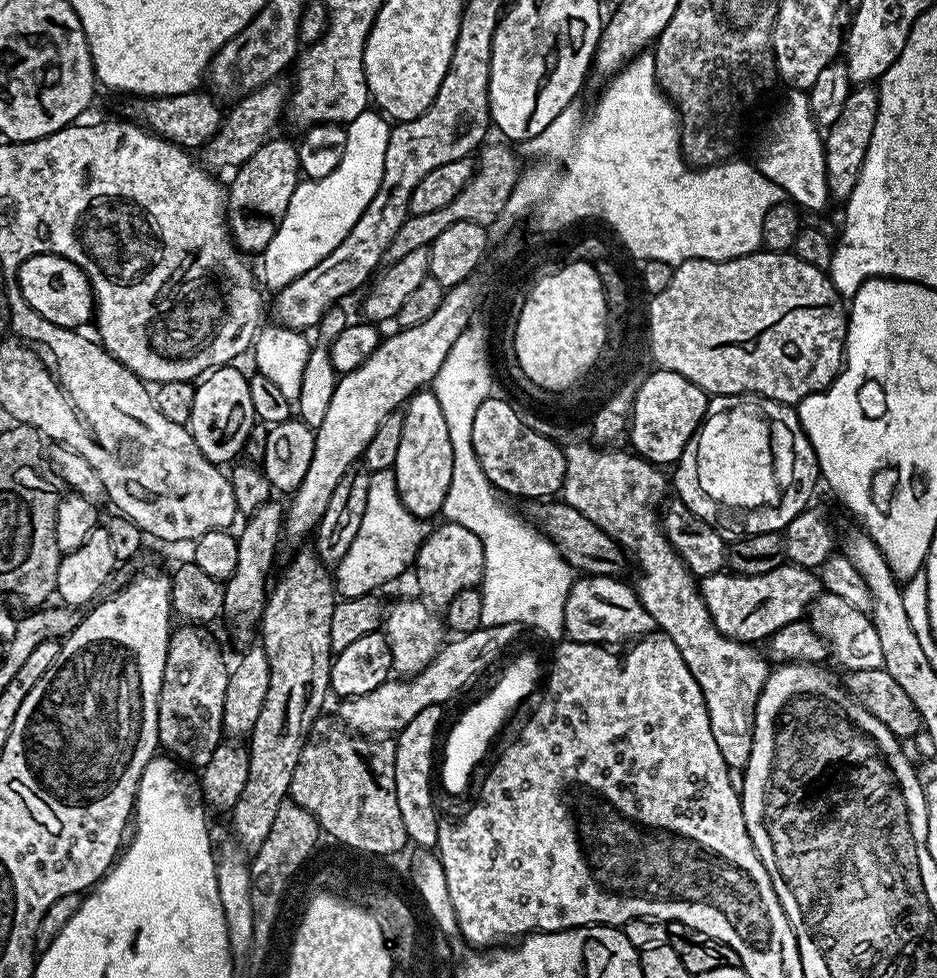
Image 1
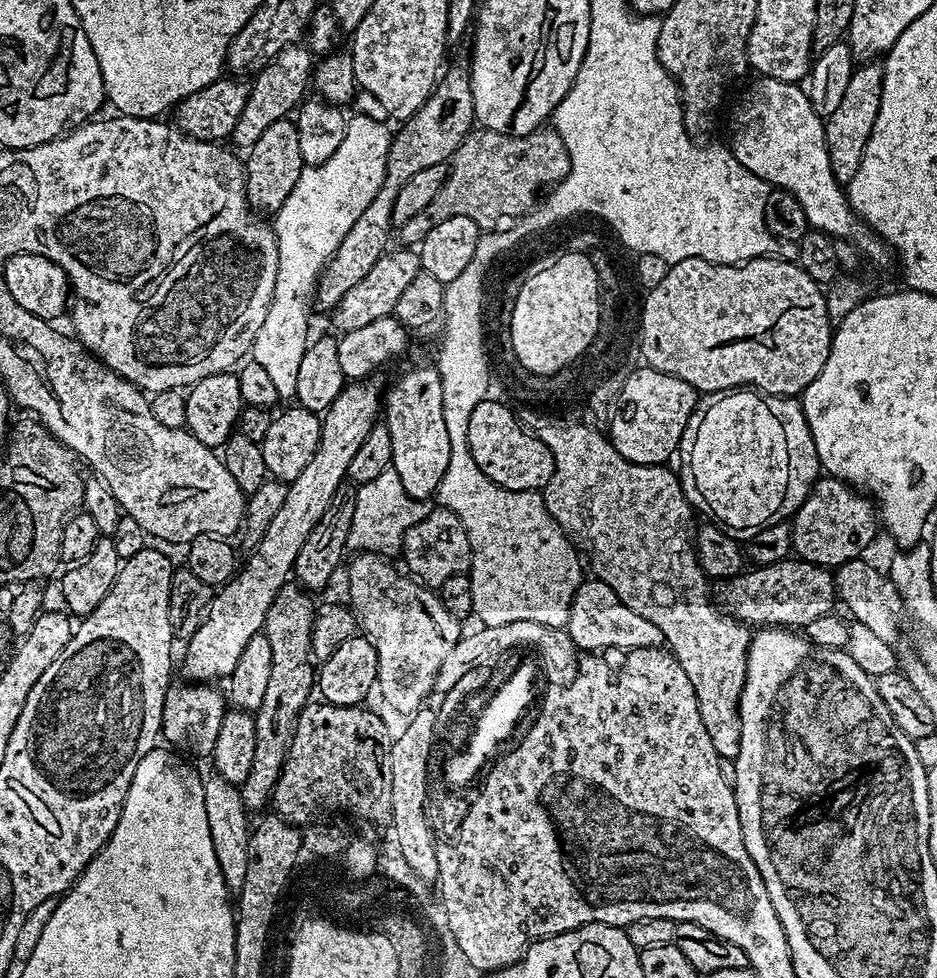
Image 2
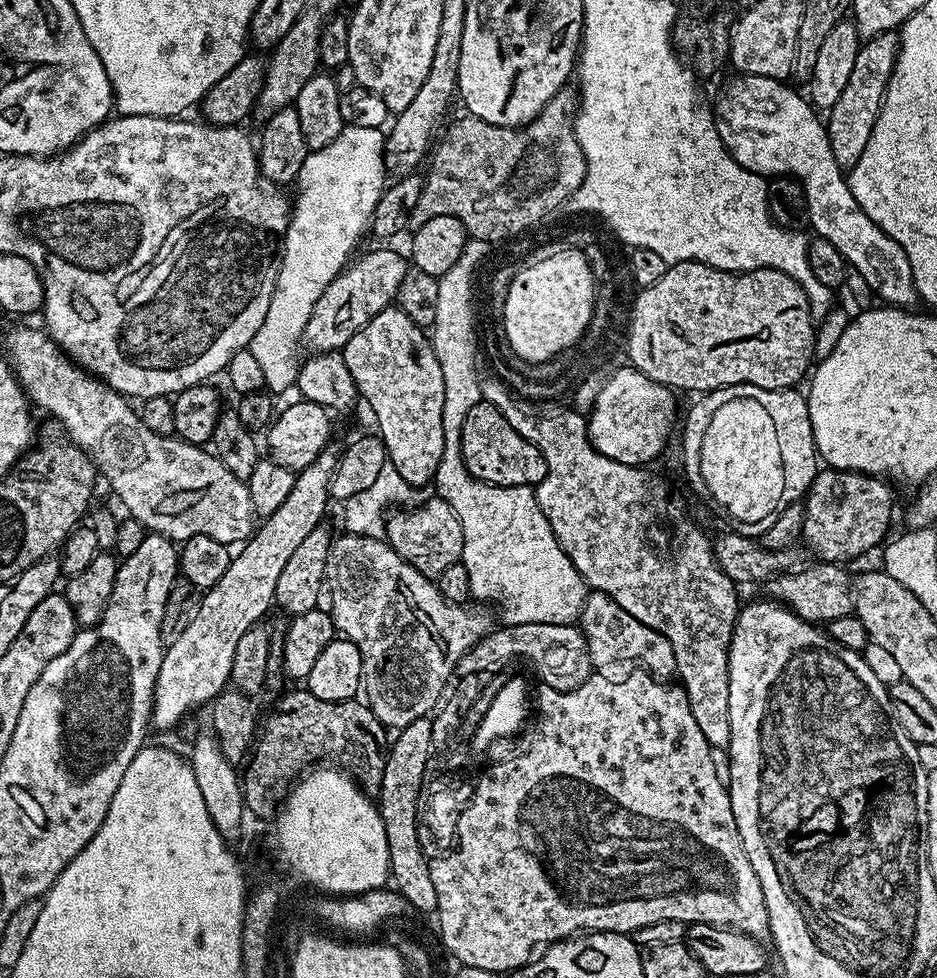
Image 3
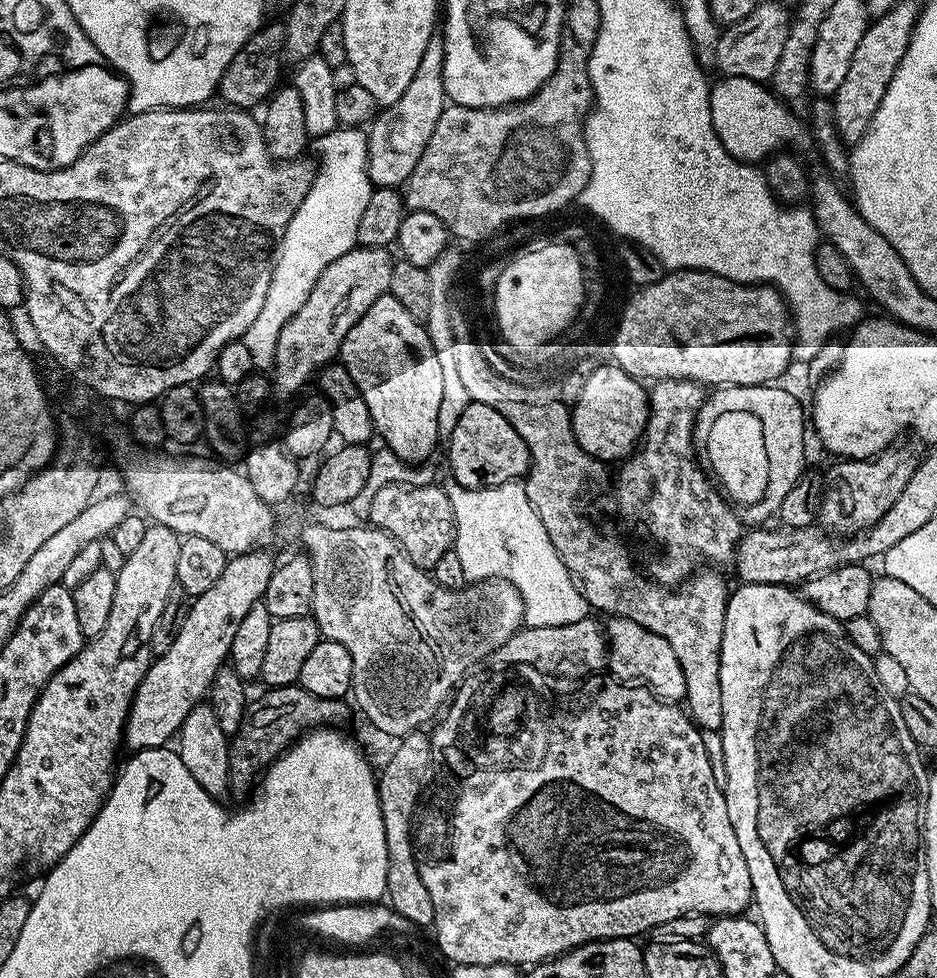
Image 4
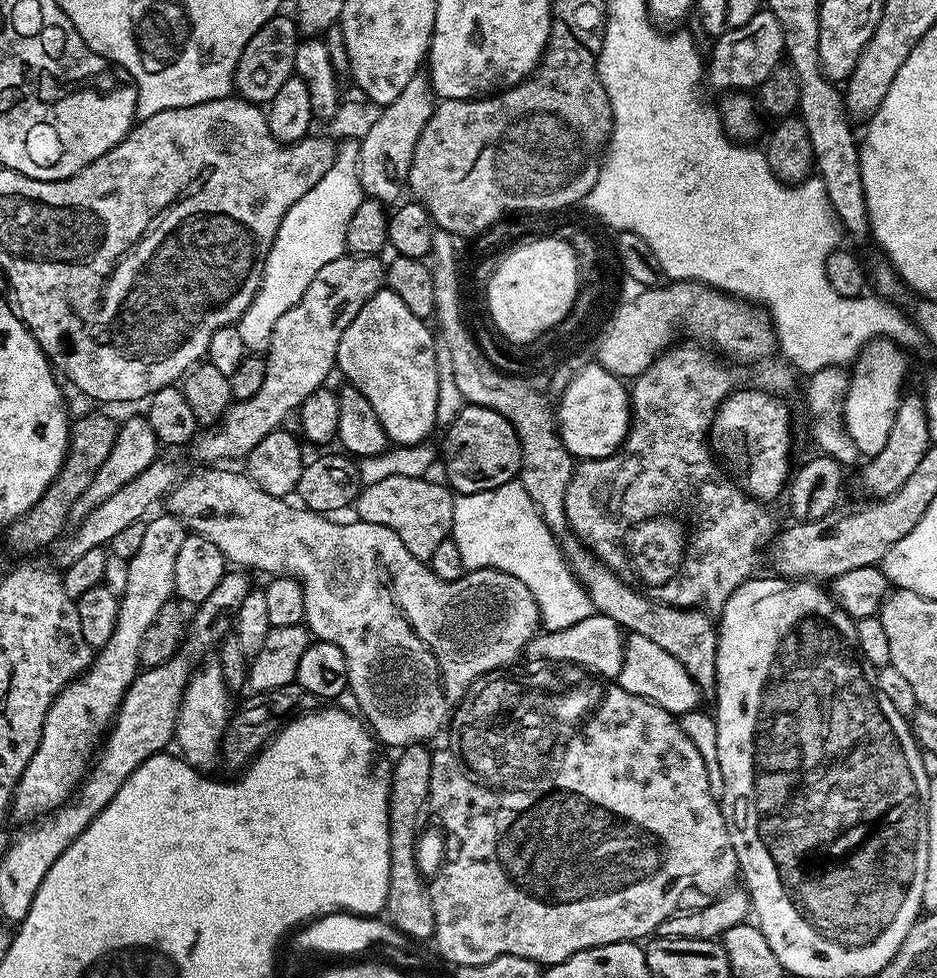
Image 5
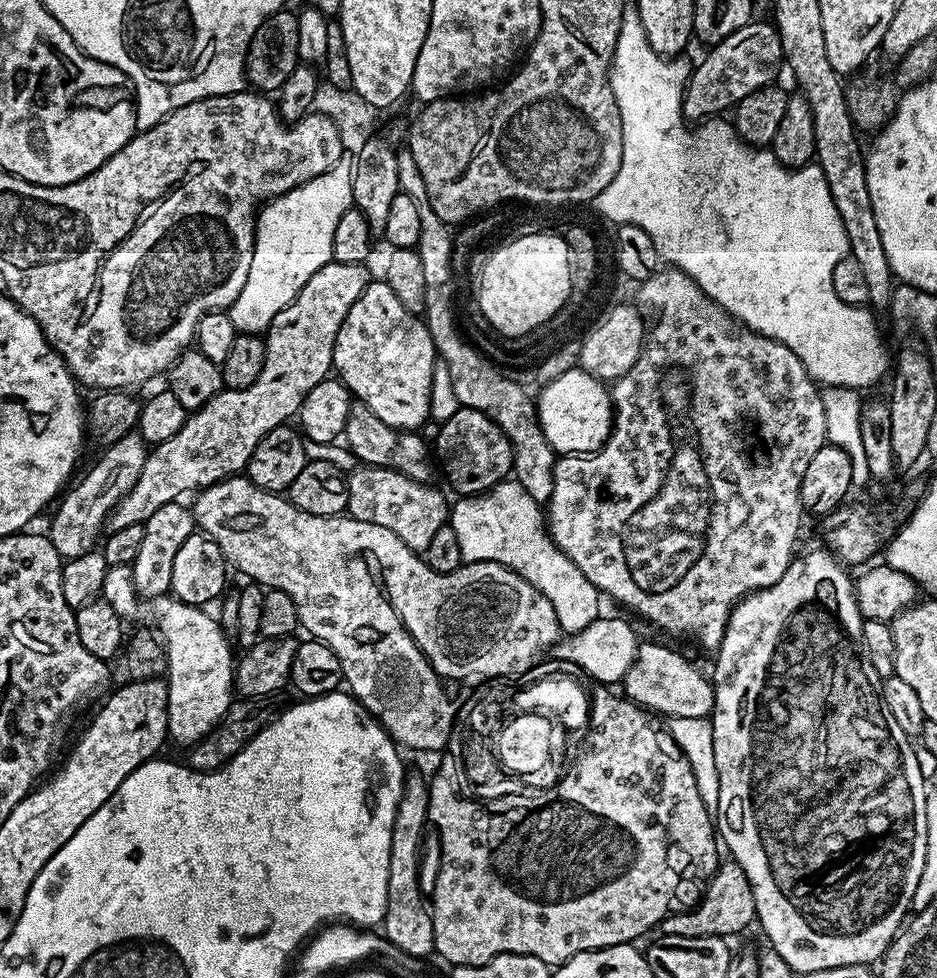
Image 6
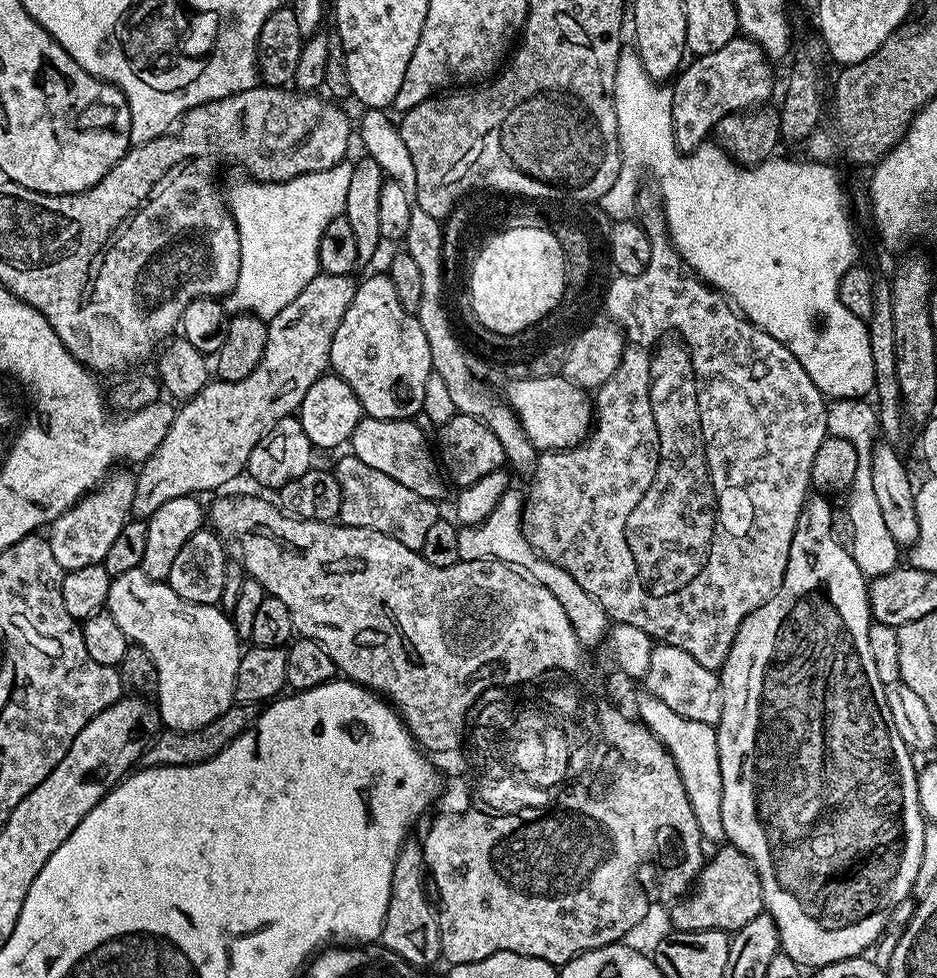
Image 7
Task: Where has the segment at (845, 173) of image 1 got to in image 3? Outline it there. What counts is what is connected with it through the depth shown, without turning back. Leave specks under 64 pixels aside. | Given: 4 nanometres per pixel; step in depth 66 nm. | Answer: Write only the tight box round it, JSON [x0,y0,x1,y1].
[826,31,898,170]

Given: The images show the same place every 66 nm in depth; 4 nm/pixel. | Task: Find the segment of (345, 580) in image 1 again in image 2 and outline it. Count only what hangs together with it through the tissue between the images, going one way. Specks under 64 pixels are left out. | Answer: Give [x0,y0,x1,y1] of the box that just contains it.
[349,470,430,554]

